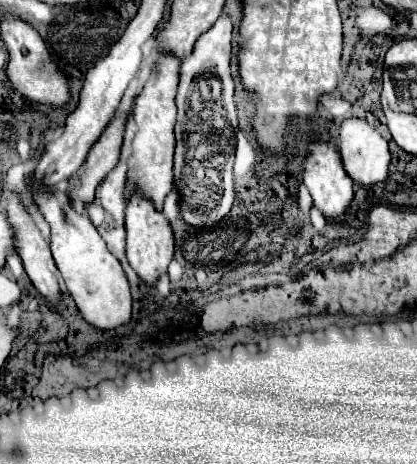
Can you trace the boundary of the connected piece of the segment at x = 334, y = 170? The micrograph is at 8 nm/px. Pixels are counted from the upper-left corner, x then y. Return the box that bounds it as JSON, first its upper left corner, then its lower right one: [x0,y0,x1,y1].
[304,143,354,221]

